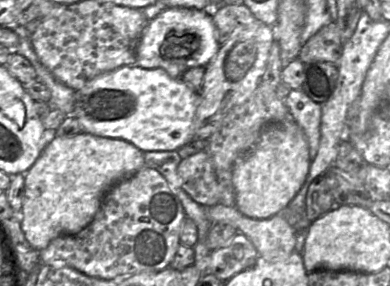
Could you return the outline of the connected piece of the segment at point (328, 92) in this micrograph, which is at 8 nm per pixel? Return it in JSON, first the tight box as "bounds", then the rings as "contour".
{"bounds":[302,62,338,103],"contour":[[[311,62],[304,64],[304,82],[302,90],[316,103],[325,103],[332,95],[338,69],[336,64]]]}

